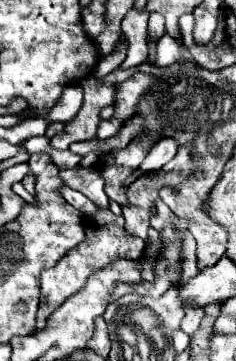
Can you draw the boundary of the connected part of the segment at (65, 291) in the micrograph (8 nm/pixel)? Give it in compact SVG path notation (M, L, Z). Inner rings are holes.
M96 210L94 214L84 218L84 242L78 244L76 248L72 248L66 256L62 256L60 262L56 262L56 266L44 270L40 274L40 282L42 282L42 292L40 292L40 308L38 308L38 322L36 328L44 328L48 316L72 294L76 294L78 290L82 290L86 286L86 280L90 274L98 272L100 268L108 266L108 262L114 260L138 260L142 256L142 250L146 246L144 240L140 240L138 236L132 236L124 230L124 218L112 214L110 210Z

